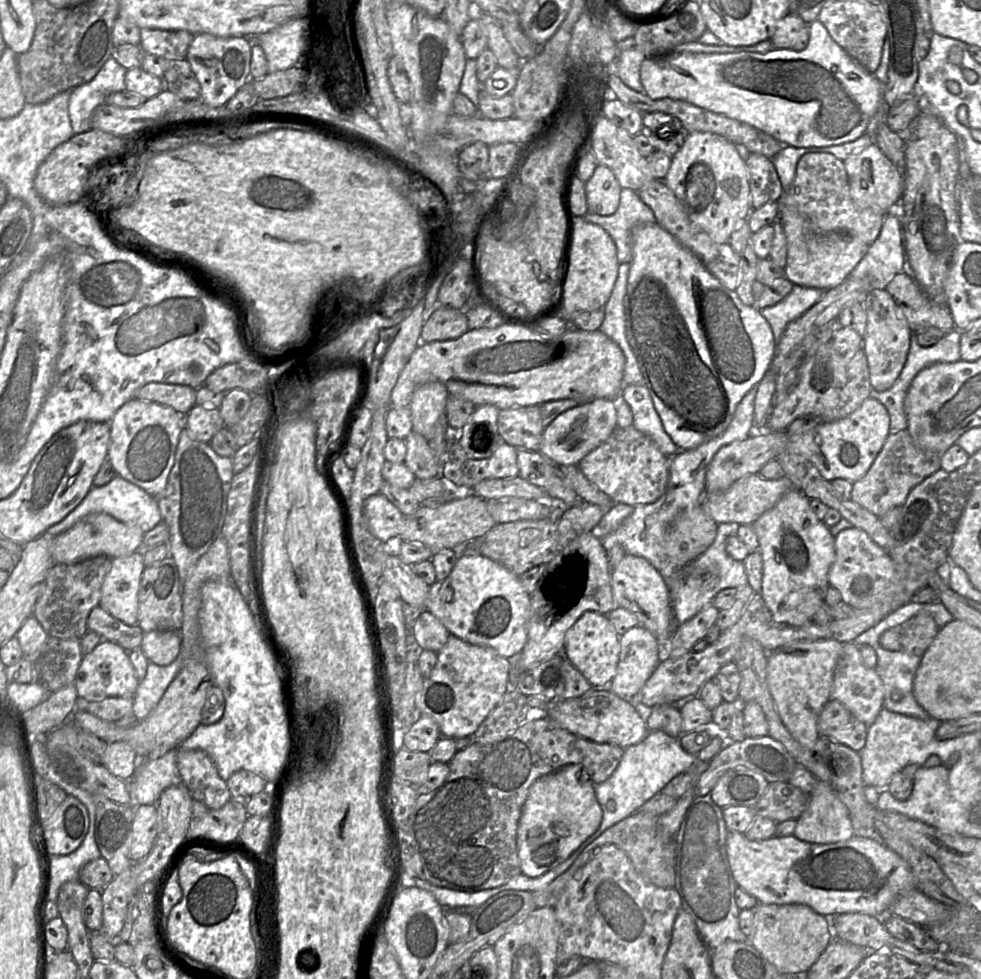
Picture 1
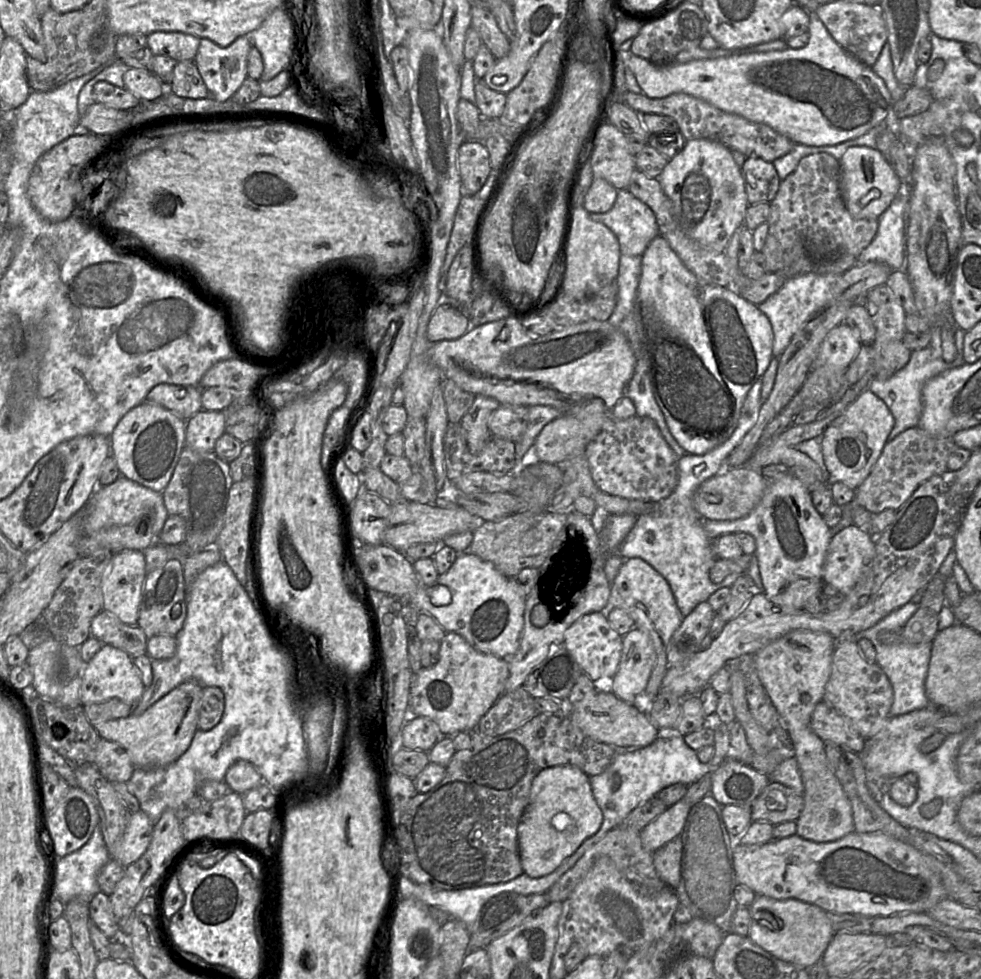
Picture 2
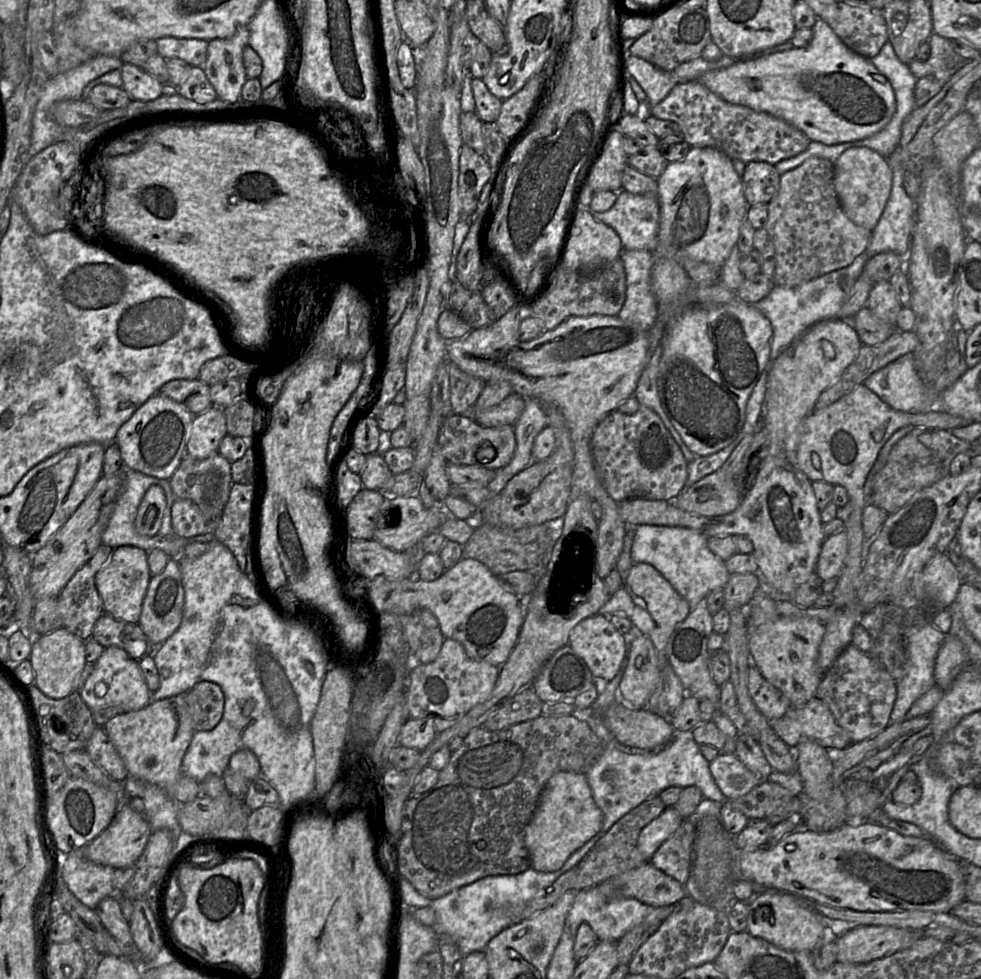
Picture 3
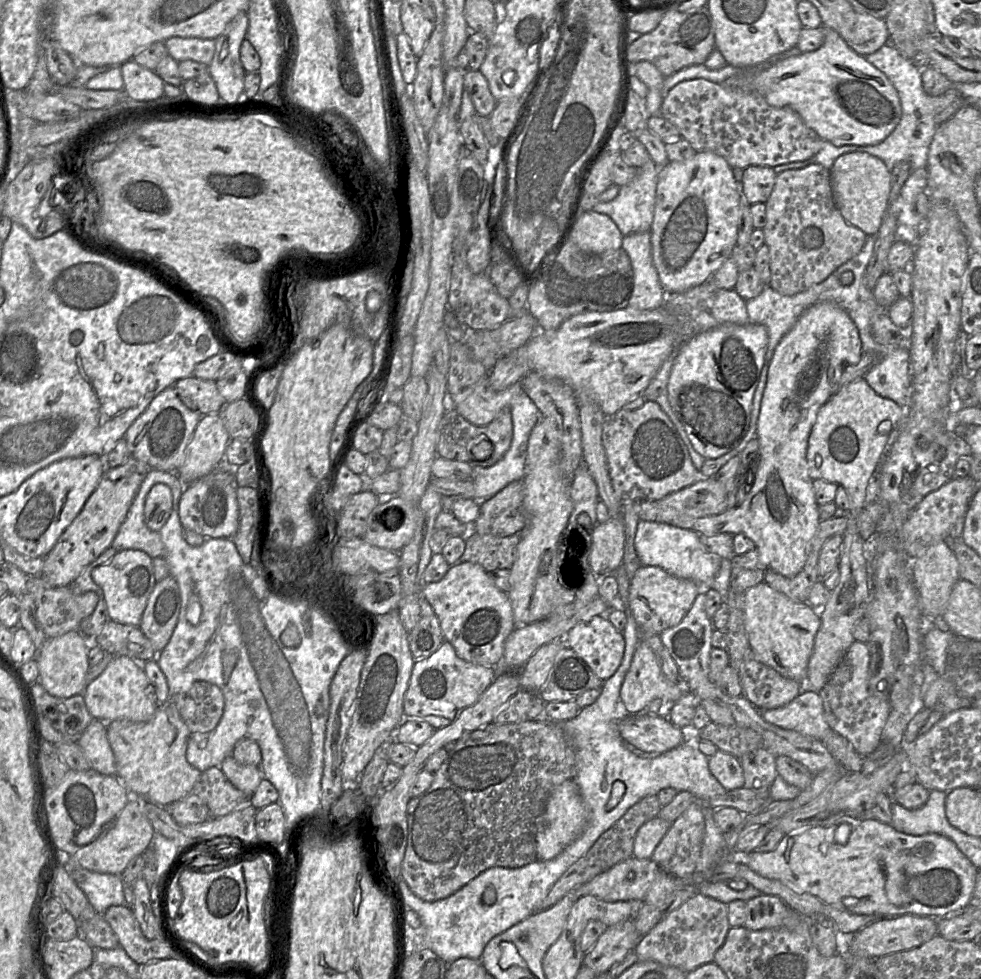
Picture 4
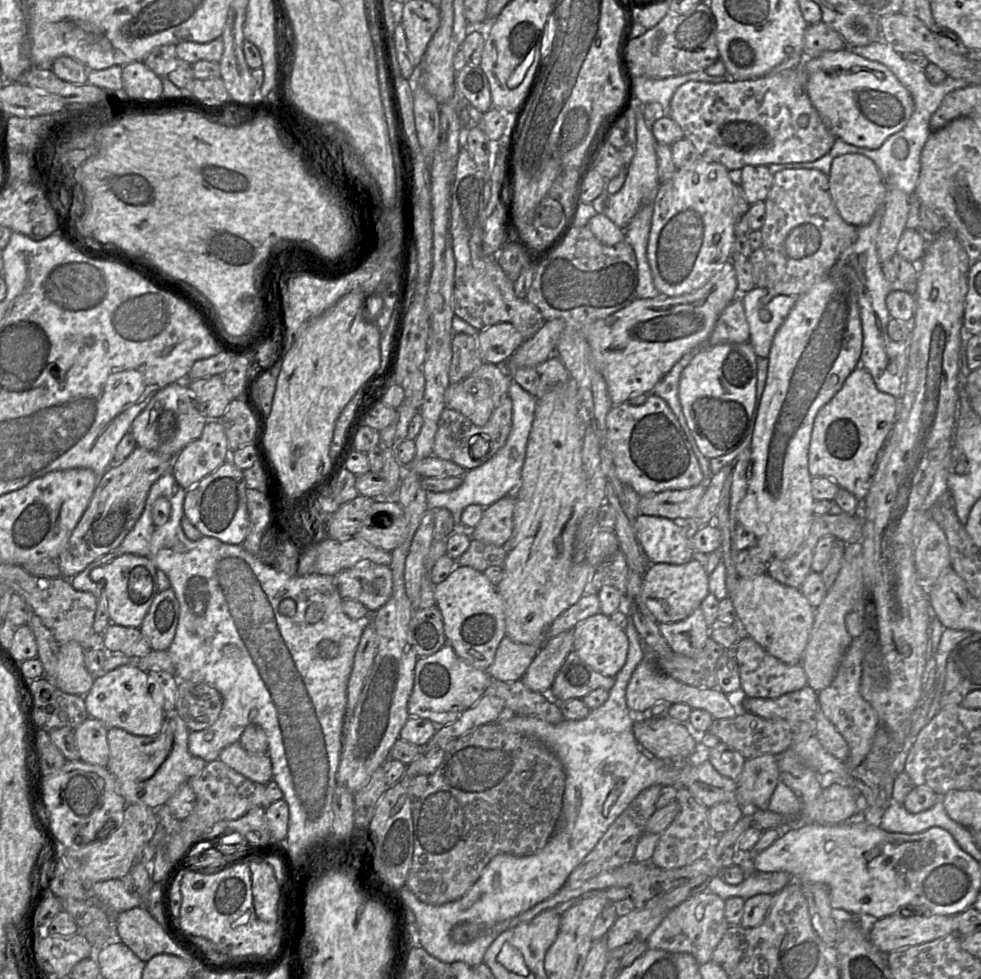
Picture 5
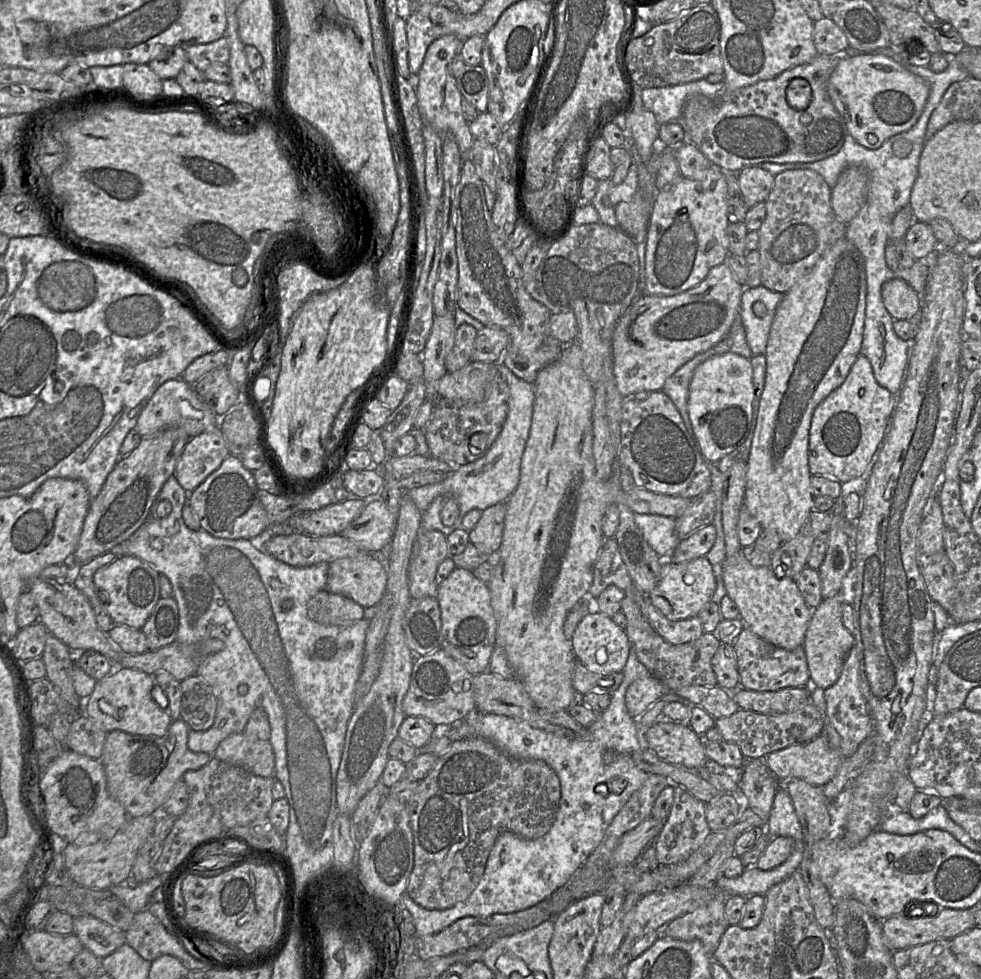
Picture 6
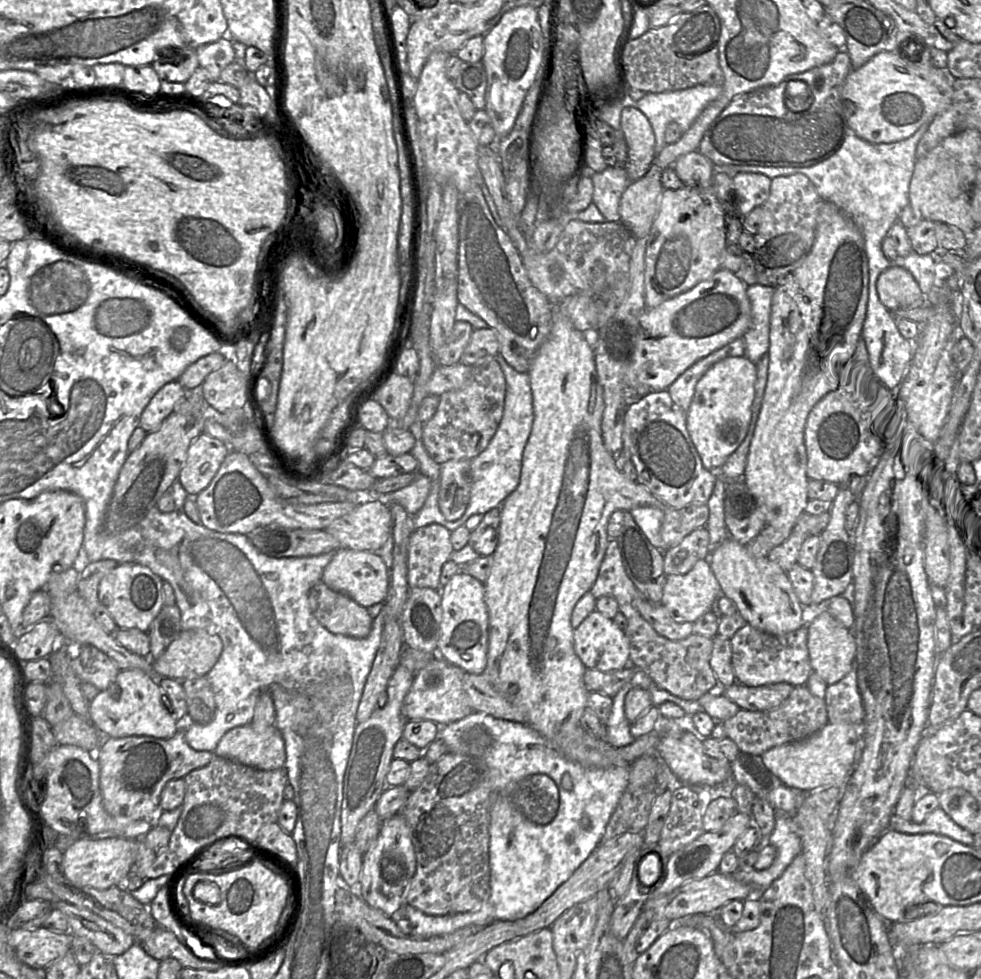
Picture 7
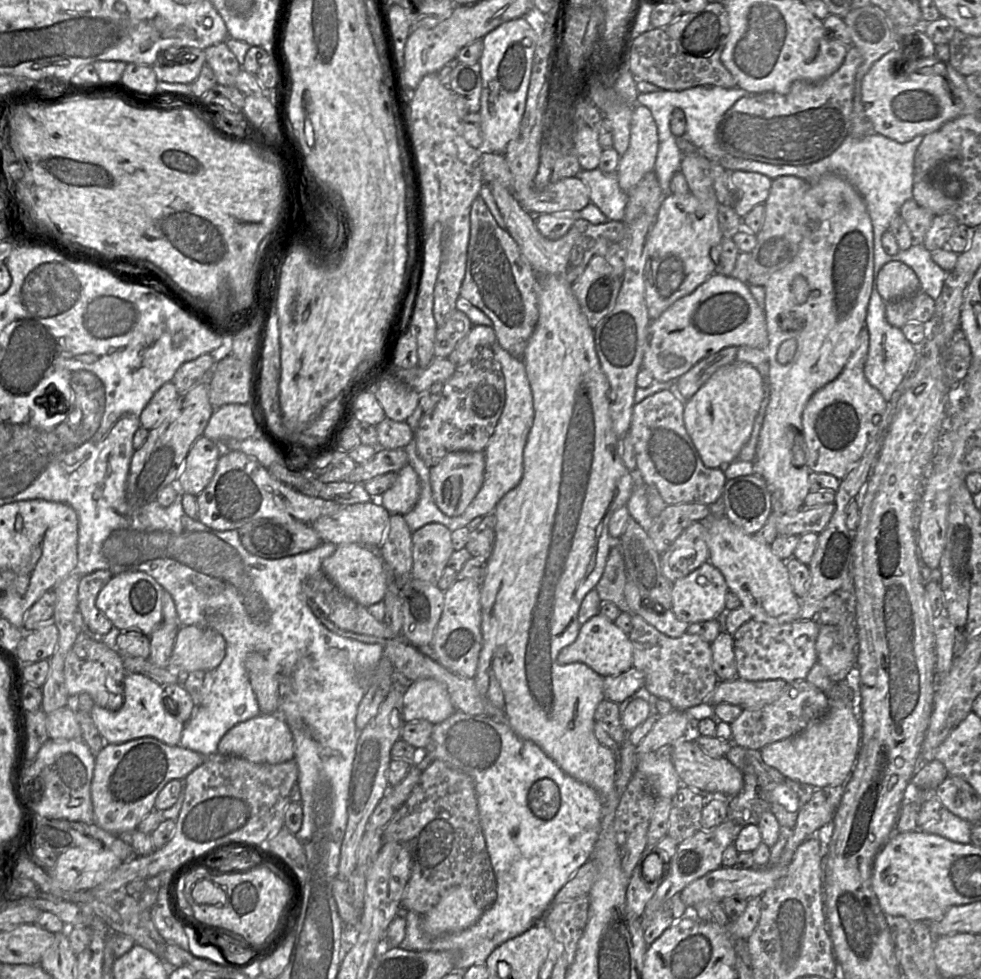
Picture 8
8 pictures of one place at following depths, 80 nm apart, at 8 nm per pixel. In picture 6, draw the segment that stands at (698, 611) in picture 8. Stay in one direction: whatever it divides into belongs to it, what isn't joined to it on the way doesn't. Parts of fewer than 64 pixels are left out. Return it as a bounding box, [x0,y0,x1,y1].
[648,556,718,621]

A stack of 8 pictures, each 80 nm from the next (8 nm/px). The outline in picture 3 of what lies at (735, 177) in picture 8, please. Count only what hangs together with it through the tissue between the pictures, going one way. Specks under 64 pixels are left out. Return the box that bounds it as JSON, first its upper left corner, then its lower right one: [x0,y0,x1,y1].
[742,162,780,206]

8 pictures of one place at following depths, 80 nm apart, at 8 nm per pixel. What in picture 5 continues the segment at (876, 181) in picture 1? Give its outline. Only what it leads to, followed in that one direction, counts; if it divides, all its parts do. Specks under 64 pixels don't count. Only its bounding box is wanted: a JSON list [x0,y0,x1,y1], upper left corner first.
[829,154,888,227]

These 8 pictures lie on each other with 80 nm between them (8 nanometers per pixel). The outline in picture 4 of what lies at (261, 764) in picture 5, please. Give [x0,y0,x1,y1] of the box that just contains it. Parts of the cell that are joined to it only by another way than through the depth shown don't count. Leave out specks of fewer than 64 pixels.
[220,755,264,797]

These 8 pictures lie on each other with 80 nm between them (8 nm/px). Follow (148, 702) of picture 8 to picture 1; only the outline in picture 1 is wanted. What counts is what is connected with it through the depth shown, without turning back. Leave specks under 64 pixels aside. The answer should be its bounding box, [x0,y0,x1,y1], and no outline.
[73,639,139,701]

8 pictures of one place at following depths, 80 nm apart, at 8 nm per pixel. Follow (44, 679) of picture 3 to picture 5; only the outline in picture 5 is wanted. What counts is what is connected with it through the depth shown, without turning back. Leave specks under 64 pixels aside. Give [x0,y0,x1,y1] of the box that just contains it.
[53,641,95,696]

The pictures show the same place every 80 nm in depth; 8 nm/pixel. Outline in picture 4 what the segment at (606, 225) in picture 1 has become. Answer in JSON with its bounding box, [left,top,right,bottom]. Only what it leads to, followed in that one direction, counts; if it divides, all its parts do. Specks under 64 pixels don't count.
[592,159,658,236]

